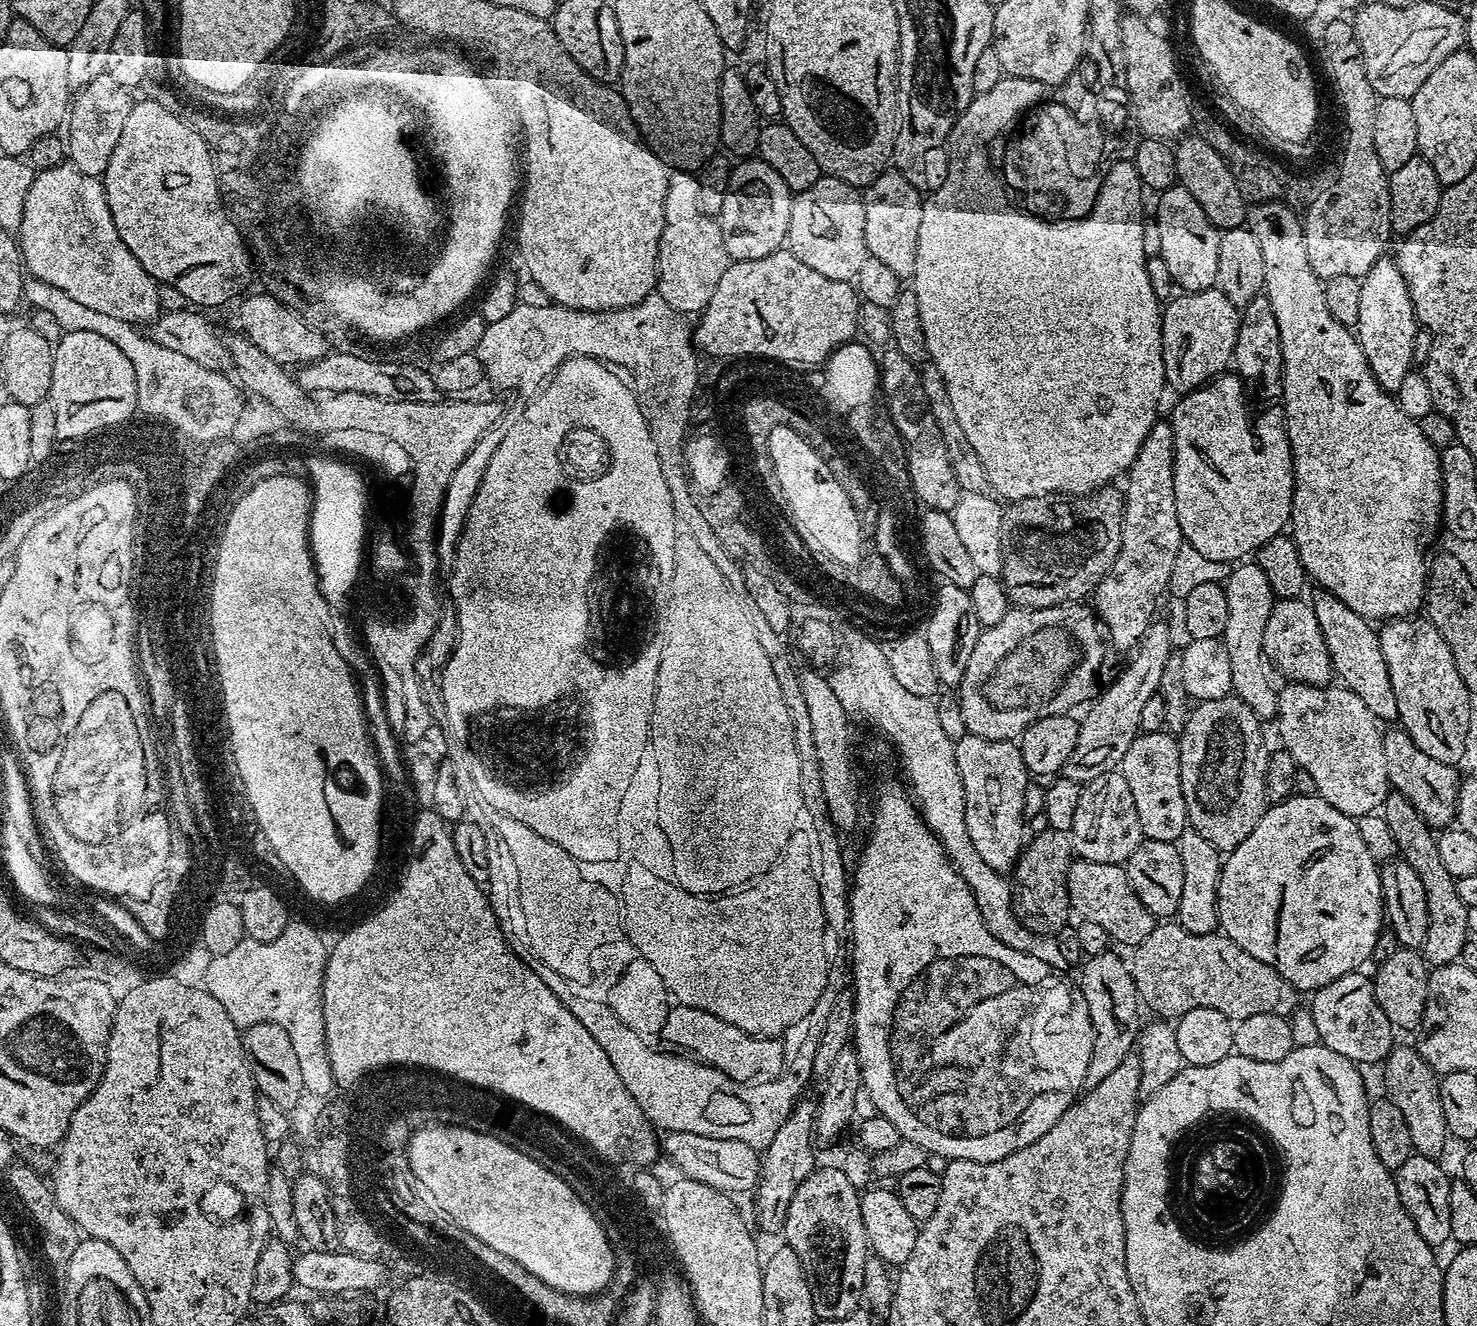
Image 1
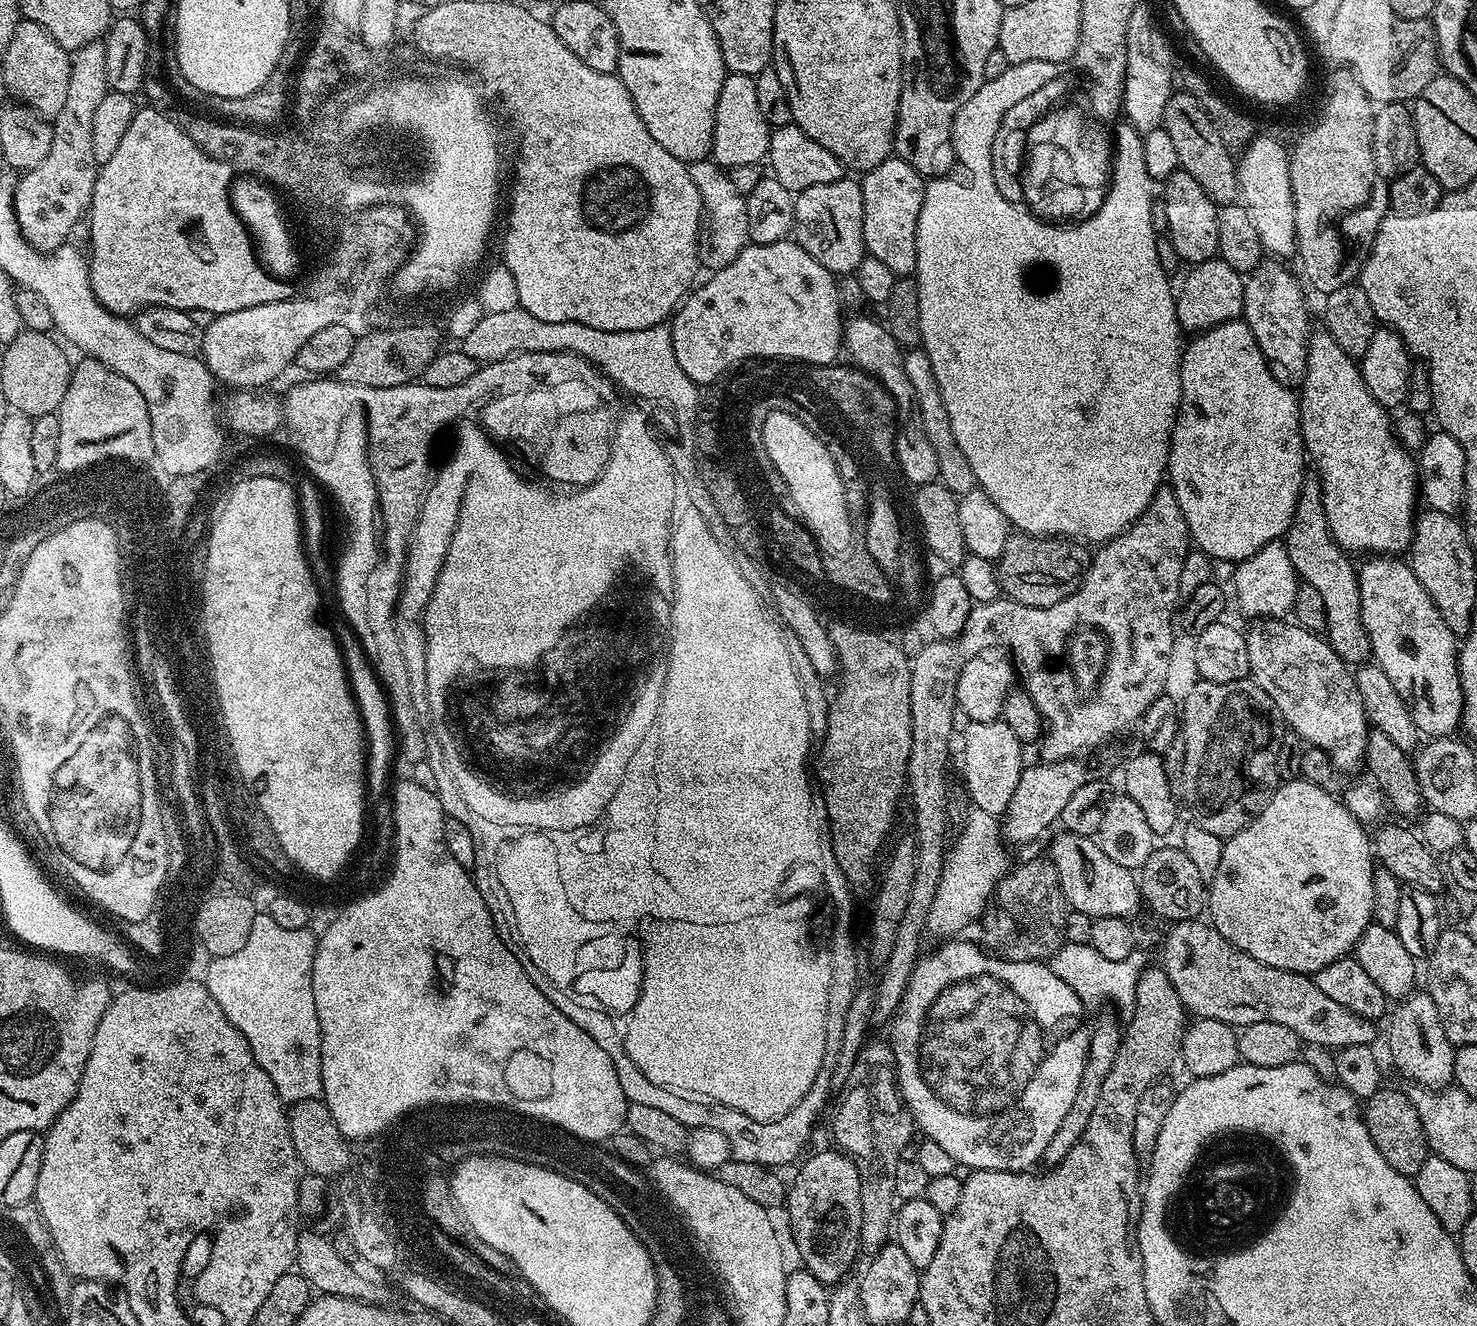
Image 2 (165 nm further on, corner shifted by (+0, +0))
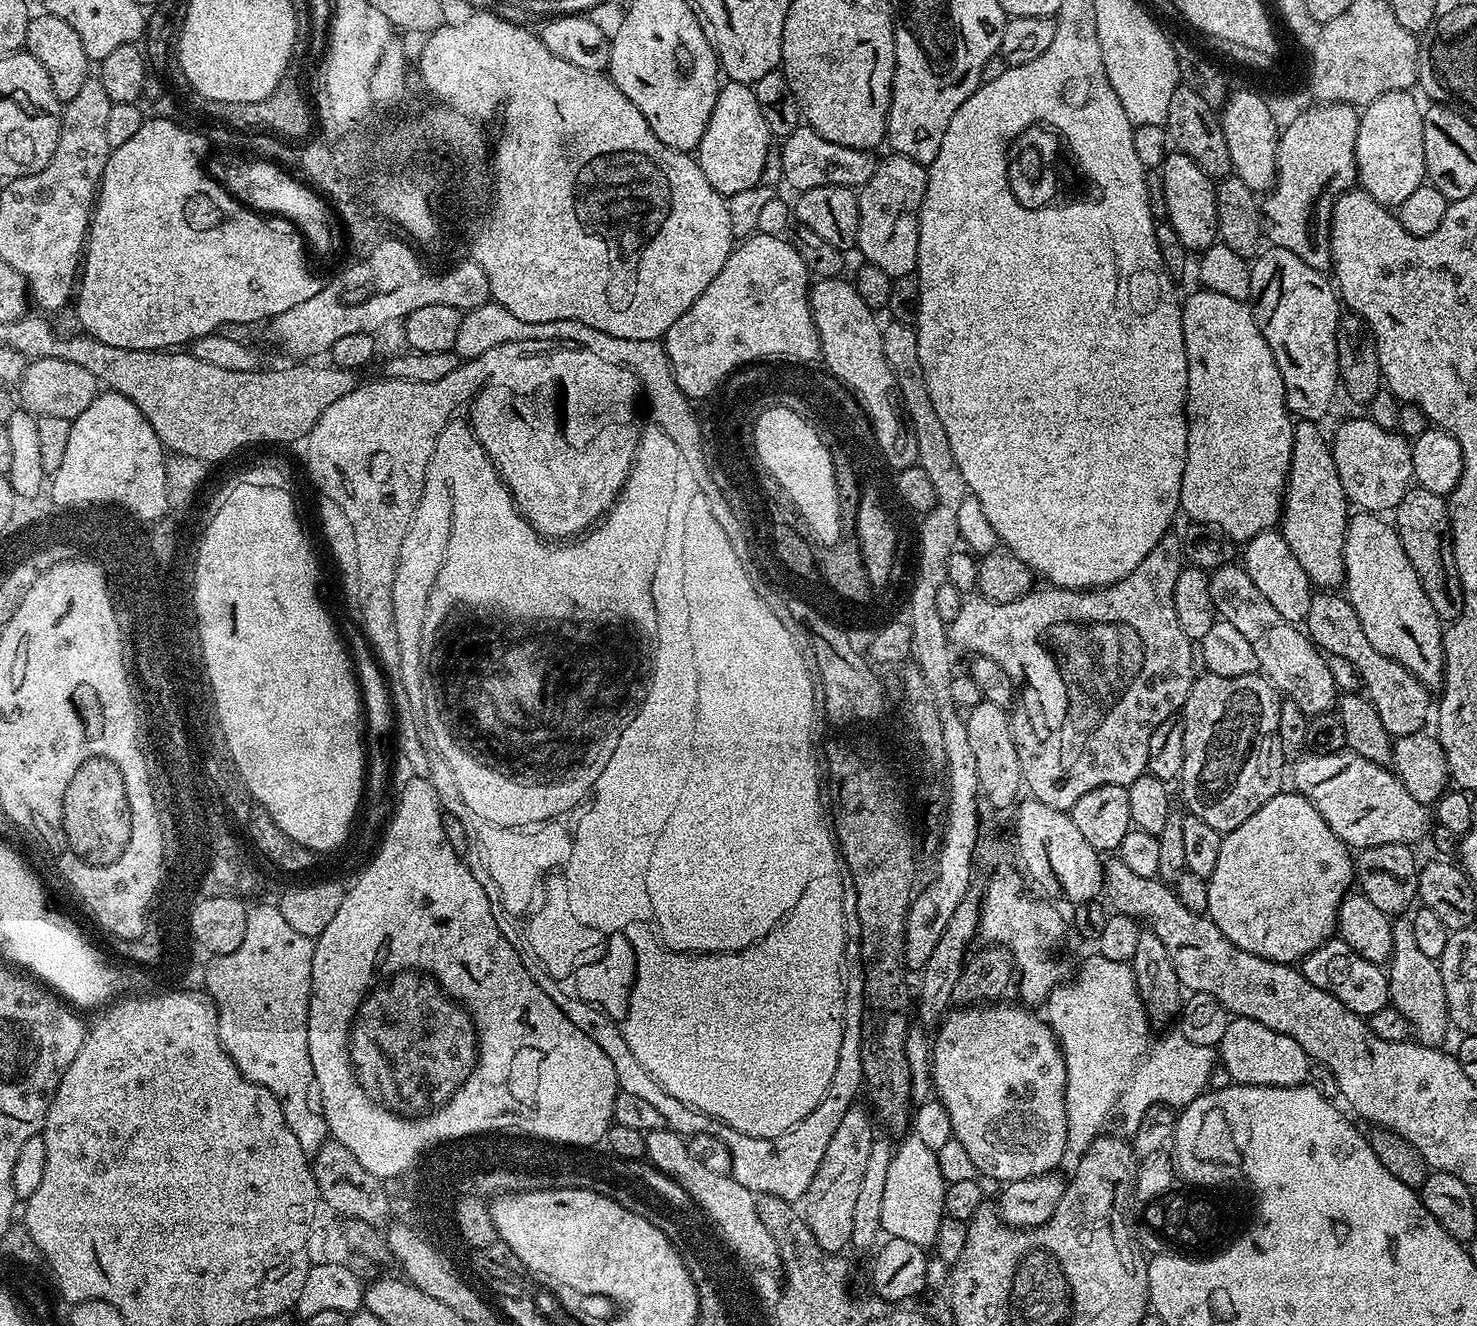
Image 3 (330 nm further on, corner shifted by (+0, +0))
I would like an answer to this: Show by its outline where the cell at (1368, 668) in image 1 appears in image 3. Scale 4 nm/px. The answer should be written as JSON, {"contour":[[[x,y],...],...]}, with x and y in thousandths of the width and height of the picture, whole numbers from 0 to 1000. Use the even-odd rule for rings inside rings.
{"contour":[[[878,316],[875,324],[875,342],[872,367],[865,400],[879,421],[884,436],[894,445],[902,445],[910,439],[910,406],[913,399],[914,381],[906,361],[900,330],[890,317]]]}

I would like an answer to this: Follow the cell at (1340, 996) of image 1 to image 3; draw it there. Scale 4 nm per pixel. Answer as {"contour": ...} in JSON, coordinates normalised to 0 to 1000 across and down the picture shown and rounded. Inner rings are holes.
{"contour":[[[900,707],[891,714],[882,725],[882,732],[884,738],[890,741],[892,747],[898,747],[898,750],[903,750],[909,759],[913,760],[917,765],[928,768],[933,765],[933,762],[940,759],[940,735],[935,728],[922,722],[907,707]]]}

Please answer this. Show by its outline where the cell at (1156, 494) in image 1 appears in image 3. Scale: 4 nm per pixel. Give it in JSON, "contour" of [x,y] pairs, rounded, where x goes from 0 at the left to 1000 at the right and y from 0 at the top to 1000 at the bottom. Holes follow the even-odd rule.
{"contour":[[[791,403],[786,406],[784,412],[770,424],[770,427],[761,437],[750,440],[747,443],[737,443],[729,445],[727,443],[714,443],[712,442],[702,443],[687,454],[674,456],[672,452],[667,452],[661,448],[653,452],[651,460],[649,460],[649,466],[641,471],[643,483],[648,489],[653,489],[655,493],[673,496],[681,508],[684,508],[686,517],[688,518],[689,534],[691,538],[687,540],[687,554],[689,575],[691,575],[691,587],[694,595],[697,597],[698,603],[708,605],[708,608],[714,608],[716,611],[723,612],[733,602],[733,599],[738,599],[743,593],[763,593],[768,587],[775,584],[777,581],[777,566],[779,566],[779,554],[787,548],[793,540],[797,539],[801,535],[804,521],[807,519],[808,506],[807,507],[807,495],[808,498],[808,486],[800,478],[800,472],[798,472],[798,463],[795,463],[795,439],[798,439],[798,433],[803,425],[803,416],[800,413],[798,403]]]}

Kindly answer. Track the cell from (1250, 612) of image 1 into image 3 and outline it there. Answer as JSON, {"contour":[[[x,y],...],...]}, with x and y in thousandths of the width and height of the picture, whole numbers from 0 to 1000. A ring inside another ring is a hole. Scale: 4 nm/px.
{"contour":[[[866,400],[852,401],[848,407],[842,411],[841,419],[842,416],[841,428],[845,431],[850,442],[852,442],[852,447],[865,460],[868,466],[874,469],[885,468],[890,442],[884,436],[884,430],[882,430],[879,421],[876,421],[873,412],[871,412]]]}

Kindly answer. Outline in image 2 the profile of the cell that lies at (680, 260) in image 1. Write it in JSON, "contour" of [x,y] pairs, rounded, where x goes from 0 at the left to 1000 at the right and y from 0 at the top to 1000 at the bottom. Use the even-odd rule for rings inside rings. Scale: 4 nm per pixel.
{"contour":[[[477,119],[466,124],[467,134],[473,140],[473,146],[477,153],[475,161],[475,177],[474,179],[474,198],[477,203],[484,204],[494,201],[503,187],[506,186],[506,152],[500,143],[497,143],[495,132],[484,121]]]}

